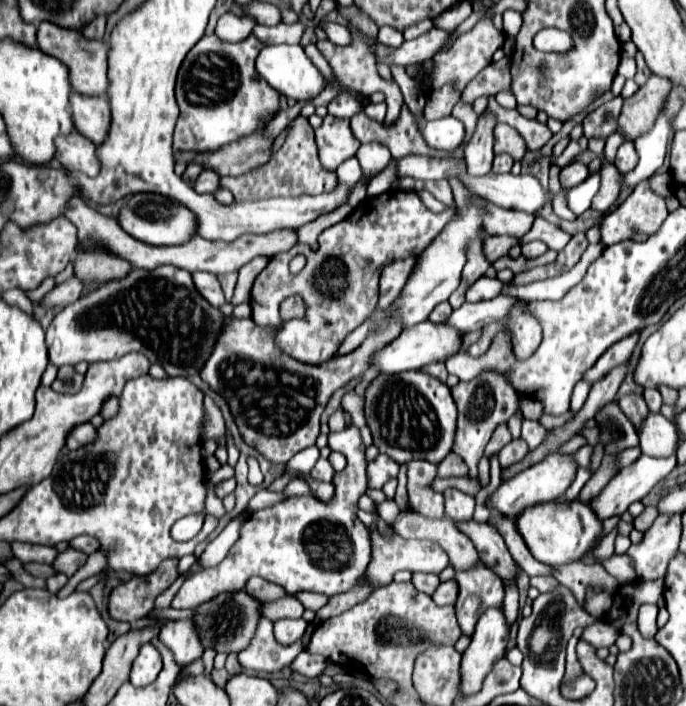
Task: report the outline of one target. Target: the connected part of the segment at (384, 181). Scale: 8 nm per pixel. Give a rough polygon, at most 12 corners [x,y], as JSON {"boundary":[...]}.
{"boundary":[[393,161],[369,183],[367,195],[389,191],[395,181]]}

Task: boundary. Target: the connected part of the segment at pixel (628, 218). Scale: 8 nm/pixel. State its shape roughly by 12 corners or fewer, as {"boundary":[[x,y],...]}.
{"boundary":[[649,181],[603,219],[601,243],[653,235],[665,221],[665,199]]}

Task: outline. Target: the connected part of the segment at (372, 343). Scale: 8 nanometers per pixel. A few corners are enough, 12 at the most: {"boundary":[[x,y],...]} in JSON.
{"boundary":[[229,317],[201,369],[271,463],[313,447],[335,389],[399,331],[307,365]]}

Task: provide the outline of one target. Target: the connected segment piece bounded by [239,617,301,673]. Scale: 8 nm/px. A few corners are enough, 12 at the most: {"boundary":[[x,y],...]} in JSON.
{"boundary":[[273,623],[257,635],[239,653],[249,671],[281,671],[301,653],[301,641],[281,647]]}

